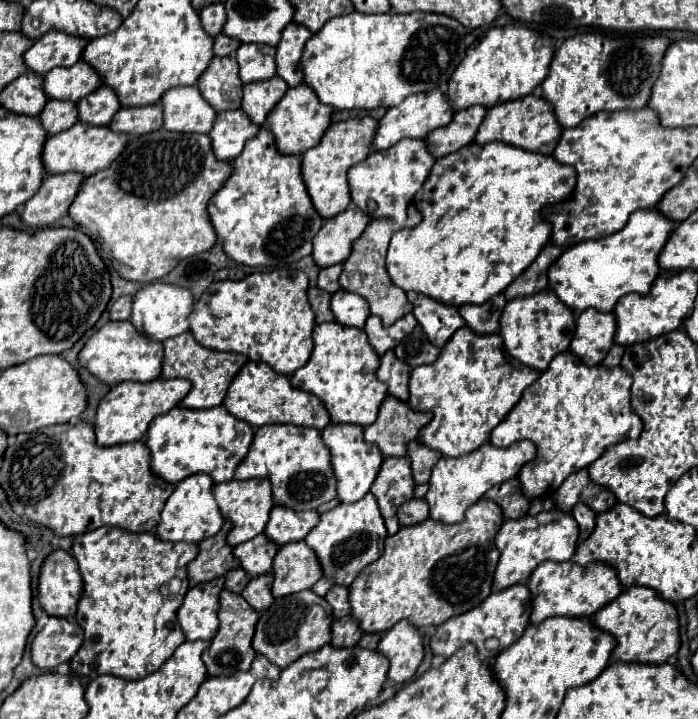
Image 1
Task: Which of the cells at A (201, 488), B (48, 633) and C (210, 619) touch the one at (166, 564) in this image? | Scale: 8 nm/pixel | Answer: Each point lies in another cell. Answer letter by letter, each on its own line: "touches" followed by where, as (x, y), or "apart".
A: touches (173, 542)
B: touches (82, 640)
C: touches (176, 615)

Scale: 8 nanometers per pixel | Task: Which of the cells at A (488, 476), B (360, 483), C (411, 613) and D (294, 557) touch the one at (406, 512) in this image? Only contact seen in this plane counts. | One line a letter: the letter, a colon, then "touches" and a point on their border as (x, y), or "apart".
A: touches (428, 507)
B: apart
C: touches (414, 524)
D: apart

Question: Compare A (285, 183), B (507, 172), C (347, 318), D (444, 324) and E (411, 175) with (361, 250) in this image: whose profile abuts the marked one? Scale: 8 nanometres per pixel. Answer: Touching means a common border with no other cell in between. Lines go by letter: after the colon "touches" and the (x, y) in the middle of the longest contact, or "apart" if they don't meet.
A: apart
B: touches (386, 268)
C: touches (360, 297)
D: touches (409, 302)
E: touches (388, 219)

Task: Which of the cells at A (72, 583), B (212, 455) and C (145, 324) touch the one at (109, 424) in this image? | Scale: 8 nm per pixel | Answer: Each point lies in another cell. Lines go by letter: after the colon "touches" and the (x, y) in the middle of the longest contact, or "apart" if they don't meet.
A: apart
B: touches (157, 417)
C: apart

